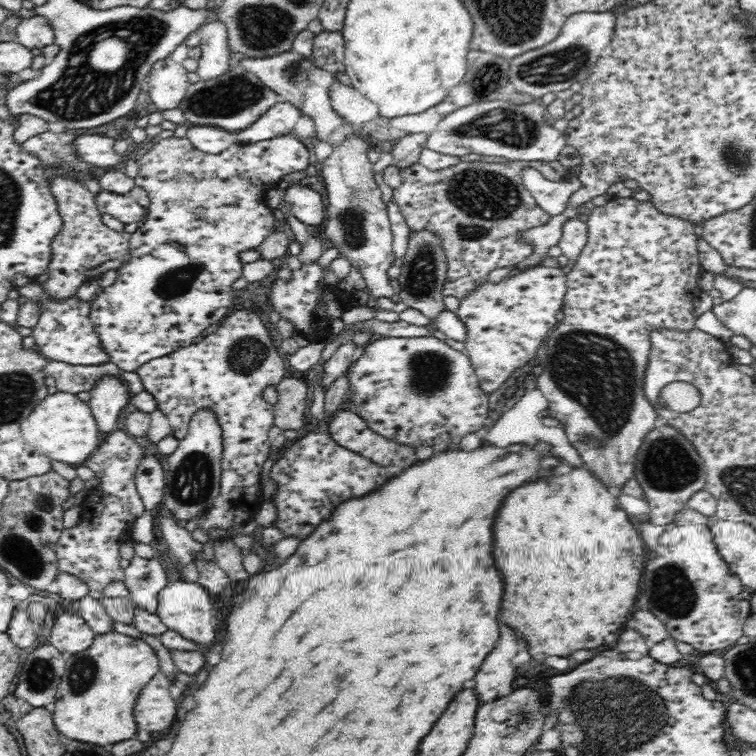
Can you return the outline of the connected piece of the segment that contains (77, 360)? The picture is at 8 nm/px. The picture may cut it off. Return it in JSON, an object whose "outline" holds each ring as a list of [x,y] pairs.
{"outline":[[[75,296],[66,302],[52,302],[42,312],[36,326],[32,328],[32,338],[36,350],[47,361],[60,361],[71,365],[93,365],[108,360],[108,355],[101,349],[100,339],[91,325],[90,303],[80,302]]]}

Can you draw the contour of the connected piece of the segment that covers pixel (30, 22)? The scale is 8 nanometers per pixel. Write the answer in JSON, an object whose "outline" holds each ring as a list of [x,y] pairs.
{"outline":[[[23,13],[23,19],[15,28],[16,42],[32,49],[55,42],[55,34],[48,17],[35,13]]]}

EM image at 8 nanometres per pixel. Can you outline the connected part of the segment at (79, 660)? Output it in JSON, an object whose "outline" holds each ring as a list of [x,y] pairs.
{"outline":[[[118,631],[95,633],[94,642],[88,648],[67,656],[61,684],[57,688],[56,709],[53,712],[56,729],[61,732],[64,739],[76,739],[106,747],[112,746],[110,742],[132,738],[136,734],[136,722],[132,720],[136,700],[144,686],[159,673],[161,672],[158,656],[144,639]]]}

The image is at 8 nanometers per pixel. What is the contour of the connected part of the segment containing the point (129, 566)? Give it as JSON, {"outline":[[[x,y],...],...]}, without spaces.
{"outline":[[[133,556],[124,564],[124,583],[130,589],[128,597],[134,606],[138,605],[150,612],[157,610],[157,594],[168,582],[166,570],[156,558]]]}

